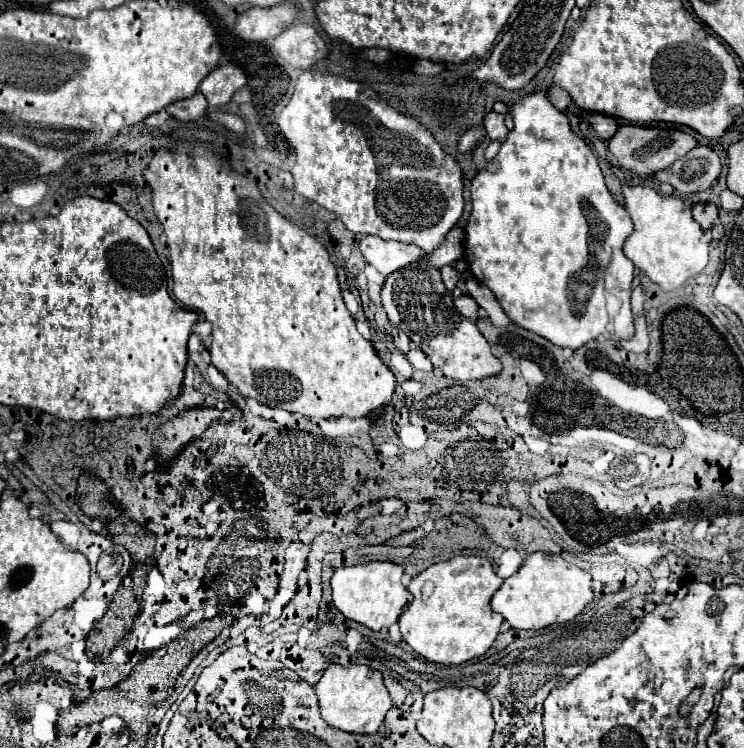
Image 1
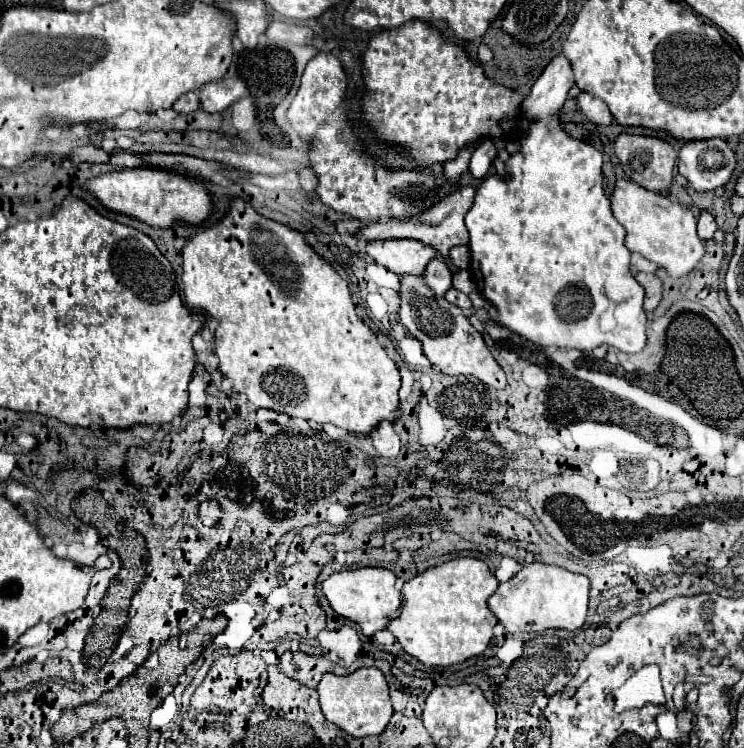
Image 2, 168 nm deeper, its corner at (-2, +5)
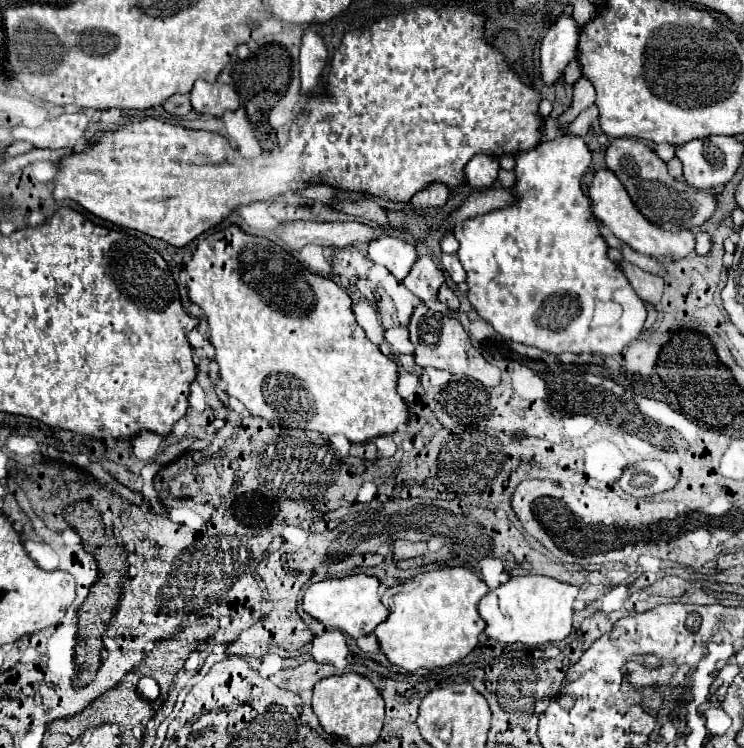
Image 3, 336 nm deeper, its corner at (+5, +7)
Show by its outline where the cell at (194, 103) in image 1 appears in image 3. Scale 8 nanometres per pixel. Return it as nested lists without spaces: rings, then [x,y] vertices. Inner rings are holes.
[[[190,94],[170,96],[170,100],[166,100],[166,104],[164,104],[164,110],[168,114],[174,114],[174,116],[186,116],[186,114],[190,114],[190,110],[192,110]]]

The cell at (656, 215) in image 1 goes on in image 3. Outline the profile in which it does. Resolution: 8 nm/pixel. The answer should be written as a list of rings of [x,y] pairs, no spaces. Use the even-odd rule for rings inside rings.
[[[598,170],[594,174],[594,180],[590,184],[590,192],[588,196],[594,202],[594,214],[596,218],[600,218],[616,238],[620,238],[622,242],[626,242],[632,250],[642,252],[646,256],[652,258],[660,258],[660,256],[672,256],[672,258],[686,258],[690,252],[694,252],[694,234],[688,228],[682,228],[678,232],[670,232],[660,228],[658,224],[650,224],[650,220],[646,220],[646,216],[642,216],[642,212],[636,208],[634,202],[630,202],[630,196],[626,192],[626,188],[622,186],[622,182],[614,176],[614,172],[610,170]]]

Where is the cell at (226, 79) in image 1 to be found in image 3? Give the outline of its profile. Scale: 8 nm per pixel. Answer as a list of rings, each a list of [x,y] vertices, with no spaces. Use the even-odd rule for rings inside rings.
[[[196,80],[194,88],[190,92],[192,108],[198,114],[208,114],[208,116],[220,116],[228,110],[240,108],[240,98],[236,90],[230,84],[222,82],[206,82],[206,80]]]

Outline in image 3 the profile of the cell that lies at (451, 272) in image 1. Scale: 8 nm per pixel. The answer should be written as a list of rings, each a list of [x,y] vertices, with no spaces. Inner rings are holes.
[[[420,256],[404,278],[404,286],[422,302],[434,302],[438,288],[444,284],[444,274],[430,256]]]

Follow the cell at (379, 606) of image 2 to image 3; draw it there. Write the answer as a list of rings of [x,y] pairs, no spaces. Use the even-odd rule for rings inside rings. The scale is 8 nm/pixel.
[[[352,574],[344,578],[330,578],[312,584],[302,598],[304,612],[320,620],[326,628],[336,628],[352,638],[358,638],[362,634],[374,632],[374,628],[386,620],[388,608],[380,602],[378,596],[380,580],[376,576],[366,576],[366,574]]]

